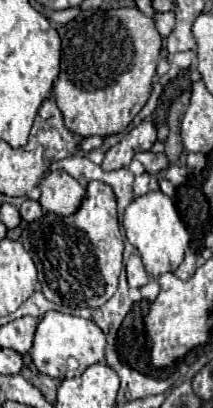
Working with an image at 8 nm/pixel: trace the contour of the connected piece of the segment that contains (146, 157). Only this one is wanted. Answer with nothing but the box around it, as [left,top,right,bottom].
[136,152,168,174]

